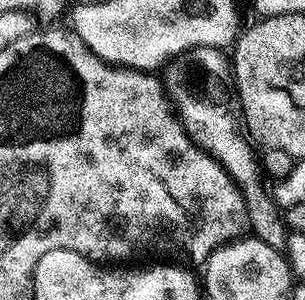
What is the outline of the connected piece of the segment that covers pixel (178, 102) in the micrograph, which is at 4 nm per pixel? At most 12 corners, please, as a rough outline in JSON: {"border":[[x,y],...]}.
{"border":[[195,47],[163,71],[185,134],[219,163],[251,234],[283,248],[281,212],[234,110],[229,56]]}

